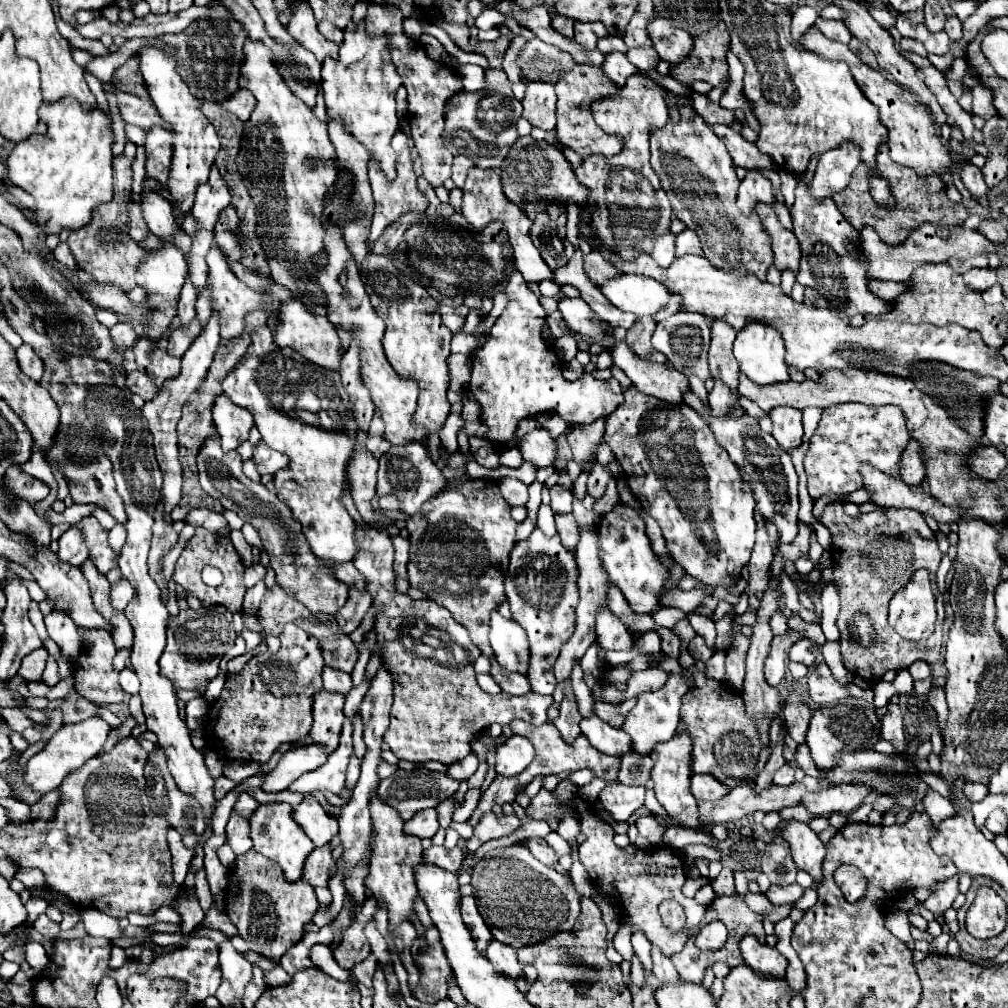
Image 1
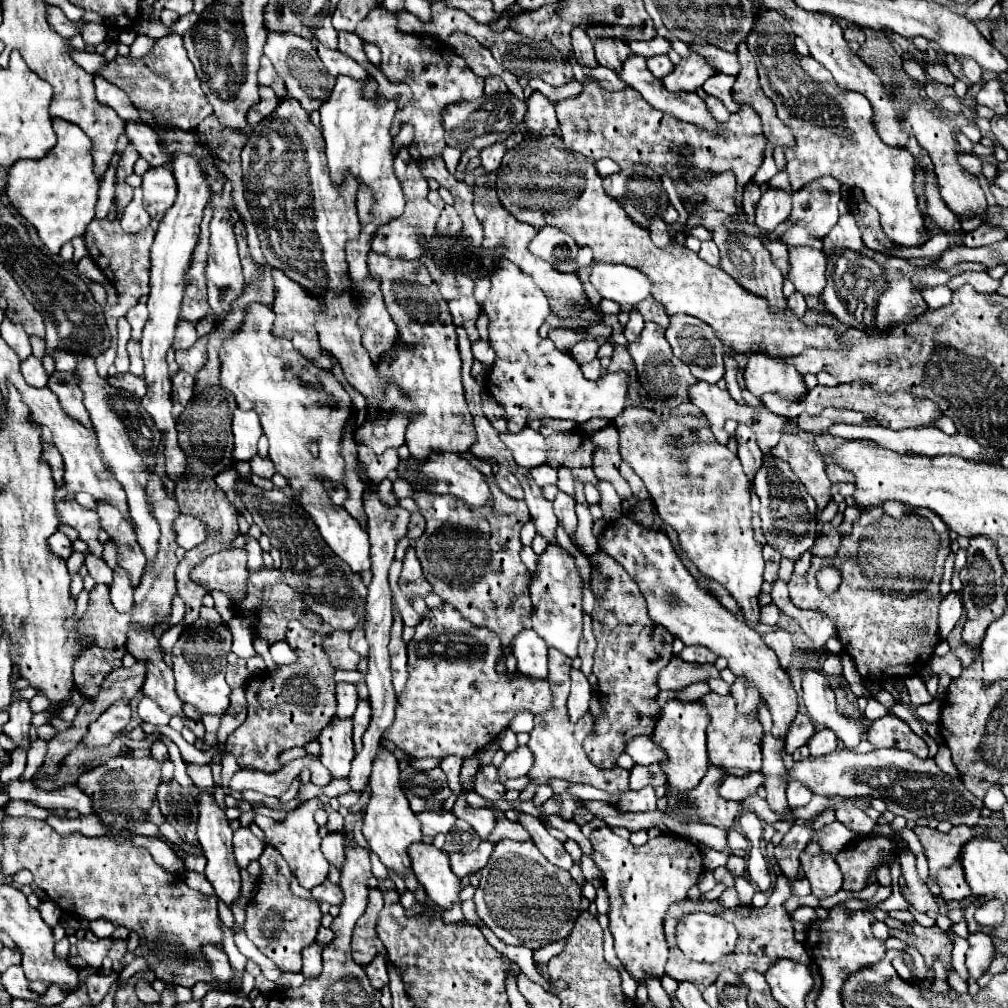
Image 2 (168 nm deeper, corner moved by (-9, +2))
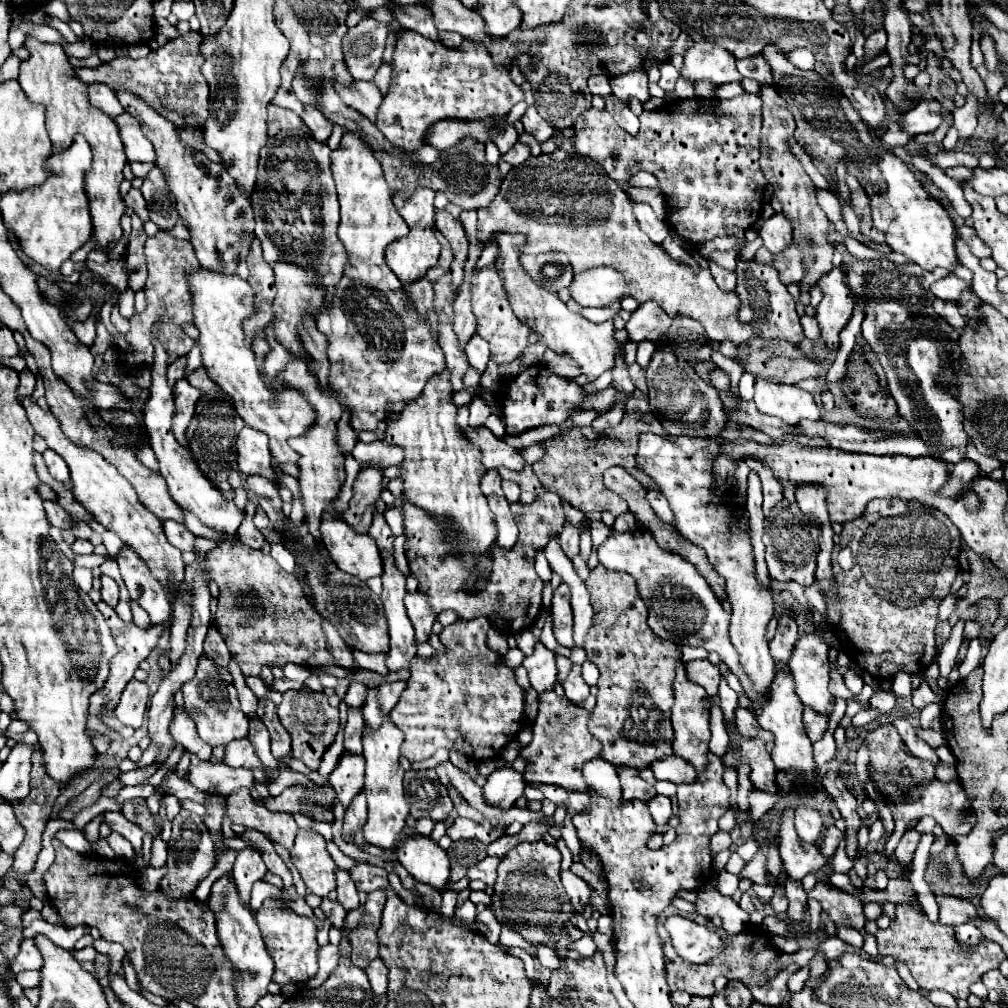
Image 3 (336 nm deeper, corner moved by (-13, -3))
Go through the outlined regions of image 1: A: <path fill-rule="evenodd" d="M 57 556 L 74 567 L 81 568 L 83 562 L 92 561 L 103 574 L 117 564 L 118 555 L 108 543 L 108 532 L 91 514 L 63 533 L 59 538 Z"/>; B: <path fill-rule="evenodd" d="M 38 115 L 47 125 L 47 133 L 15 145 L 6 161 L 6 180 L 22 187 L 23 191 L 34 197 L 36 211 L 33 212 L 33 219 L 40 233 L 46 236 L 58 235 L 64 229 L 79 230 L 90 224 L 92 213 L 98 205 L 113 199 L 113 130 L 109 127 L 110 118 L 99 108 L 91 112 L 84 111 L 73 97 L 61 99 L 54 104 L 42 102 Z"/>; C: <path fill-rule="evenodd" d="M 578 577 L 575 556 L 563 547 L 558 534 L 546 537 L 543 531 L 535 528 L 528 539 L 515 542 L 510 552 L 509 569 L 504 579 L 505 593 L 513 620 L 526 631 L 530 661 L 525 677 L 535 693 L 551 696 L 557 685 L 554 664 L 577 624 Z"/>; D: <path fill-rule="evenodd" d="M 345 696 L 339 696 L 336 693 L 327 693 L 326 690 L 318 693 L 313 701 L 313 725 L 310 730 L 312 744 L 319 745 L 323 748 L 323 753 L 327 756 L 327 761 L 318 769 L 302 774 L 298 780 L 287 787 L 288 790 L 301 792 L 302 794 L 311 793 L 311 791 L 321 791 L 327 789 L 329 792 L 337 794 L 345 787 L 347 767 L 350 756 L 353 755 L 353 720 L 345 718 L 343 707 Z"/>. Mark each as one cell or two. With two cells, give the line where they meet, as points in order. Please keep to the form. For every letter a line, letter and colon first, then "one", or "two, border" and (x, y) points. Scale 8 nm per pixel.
A: two, border (72, 526), (75, 526), (81, 532), (82, 539), (88, 549), (89, 559)
B: one
C: one
D: two, border (344, 717), (337, 747), (327, 756)

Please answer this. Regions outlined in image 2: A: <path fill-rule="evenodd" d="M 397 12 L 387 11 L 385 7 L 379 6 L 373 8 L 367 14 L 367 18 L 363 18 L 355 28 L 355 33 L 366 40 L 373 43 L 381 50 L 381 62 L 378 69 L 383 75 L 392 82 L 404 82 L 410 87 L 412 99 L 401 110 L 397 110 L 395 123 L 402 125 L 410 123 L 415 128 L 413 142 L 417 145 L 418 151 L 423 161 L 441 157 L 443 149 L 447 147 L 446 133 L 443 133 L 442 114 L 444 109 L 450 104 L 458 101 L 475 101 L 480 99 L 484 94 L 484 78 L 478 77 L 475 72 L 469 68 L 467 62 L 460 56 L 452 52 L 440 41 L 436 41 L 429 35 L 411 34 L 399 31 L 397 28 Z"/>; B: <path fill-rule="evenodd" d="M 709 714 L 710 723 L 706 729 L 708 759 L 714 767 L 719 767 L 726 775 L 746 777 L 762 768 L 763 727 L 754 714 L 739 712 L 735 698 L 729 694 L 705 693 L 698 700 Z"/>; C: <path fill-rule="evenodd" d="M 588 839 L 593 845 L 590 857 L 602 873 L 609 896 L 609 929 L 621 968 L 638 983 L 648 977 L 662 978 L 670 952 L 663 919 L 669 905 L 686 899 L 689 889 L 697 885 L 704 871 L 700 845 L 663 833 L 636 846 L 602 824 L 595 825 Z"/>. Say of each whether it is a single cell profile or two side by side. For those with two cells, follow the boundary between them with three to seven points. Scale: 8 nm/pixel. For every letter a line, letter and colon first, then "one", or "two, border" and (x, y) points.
A: one
B: one
C: one

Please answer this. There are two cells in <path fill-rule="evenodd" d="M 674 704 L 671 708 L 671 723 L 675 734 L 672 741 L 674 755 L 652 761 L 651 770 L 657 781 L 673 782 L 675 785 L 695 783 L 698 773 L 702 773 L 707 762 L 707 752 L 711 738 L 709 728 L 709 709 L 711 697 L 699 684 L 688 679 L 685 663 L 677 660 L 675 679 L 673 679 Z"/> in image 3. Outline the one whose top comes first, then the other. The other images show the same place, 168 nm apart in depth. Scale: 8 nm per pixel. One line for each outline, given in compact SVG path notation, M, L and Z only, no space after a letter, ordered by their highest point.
M677 660L675 679L673 679L674 704L671 708L671 723L675 734L675 741L672 741L674 755L691 763L697 773L702 773L707 762L707 752L711 738L709 728L709 709L712 706L711 697L699 684L688 679L685 663Z
M677 755L652 761L650 768L657 781L673 782L675 785L695 783L698 776L692 764Z

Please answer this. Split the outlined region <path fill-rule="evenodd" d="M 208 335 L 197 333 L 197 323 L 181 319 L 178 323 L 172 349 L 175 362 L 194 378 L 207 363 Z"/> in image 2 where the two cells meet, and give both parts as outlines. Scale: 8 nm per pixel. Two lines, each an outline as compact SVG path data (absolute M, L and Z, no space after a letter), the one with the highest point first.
M181 319L178 323L176 330L176 336L174 337L172 349L176 350L187 350L192 347L199 339L197 333L197 323L188 319Z
M202 335L189 349L174 351L175 362L193 378L207 363L207 341L208 335Z

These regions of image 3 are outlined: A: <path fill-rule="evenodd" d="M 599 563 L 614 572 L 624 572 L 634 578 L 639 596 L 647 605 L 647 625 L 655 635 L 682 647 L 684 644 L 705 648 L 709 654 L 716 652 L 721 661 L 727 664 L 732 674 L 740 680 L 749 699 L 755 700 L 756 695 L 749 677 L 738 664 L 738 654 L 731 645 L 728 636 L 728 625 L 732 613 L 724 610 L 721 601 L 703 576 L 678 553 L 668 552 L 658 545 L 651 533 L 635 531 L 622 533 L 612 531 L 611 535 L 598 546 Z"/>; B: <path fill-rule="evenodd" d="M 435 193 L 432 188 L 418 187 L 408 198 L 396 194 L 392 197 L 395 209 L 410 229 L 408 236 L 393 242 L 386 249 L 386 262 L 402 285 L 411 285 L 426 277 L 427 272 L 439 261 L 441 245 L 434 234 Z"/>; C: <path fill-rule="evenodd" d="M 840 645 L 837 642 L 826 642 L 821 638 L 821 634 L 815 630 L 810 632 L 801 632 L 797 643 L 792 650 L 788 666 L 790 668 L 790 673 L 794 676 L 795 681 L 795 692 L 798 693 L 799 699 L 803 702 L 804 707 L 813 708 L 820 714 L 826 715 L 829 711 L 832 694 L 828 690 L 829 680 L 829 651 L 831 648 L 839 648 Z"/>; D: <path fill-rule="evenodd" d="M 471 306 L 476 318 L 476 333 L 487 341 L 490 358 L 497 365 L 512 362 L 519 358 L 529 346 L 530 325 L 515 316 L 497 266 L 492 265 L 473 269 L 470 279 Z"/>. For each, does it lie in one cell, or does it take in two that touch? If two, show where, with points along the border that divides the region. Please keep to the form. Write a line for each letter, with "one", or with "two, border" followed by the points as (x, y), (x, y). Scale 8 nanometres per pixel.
A: one
B: one
C: one
D: one

